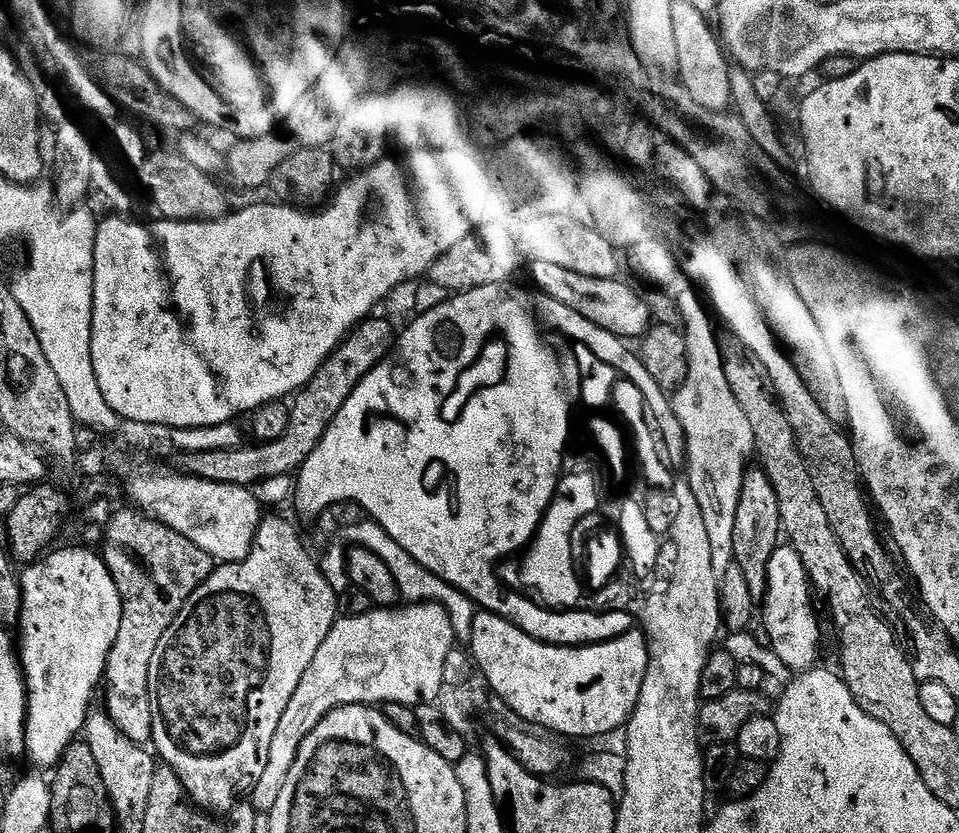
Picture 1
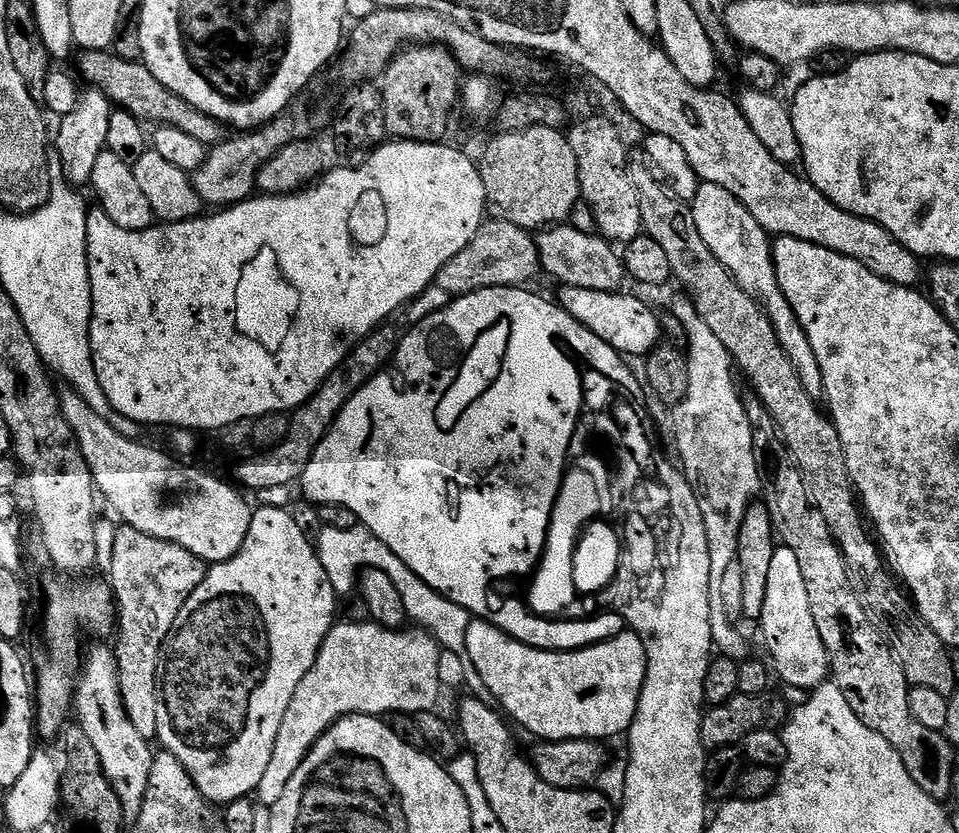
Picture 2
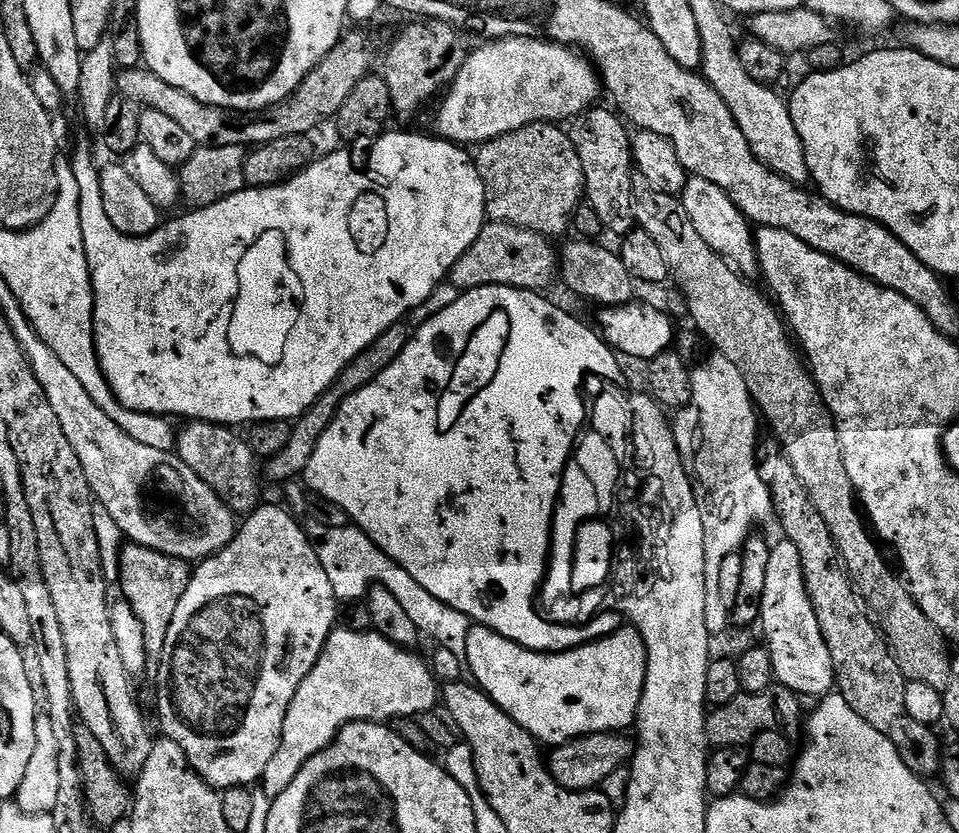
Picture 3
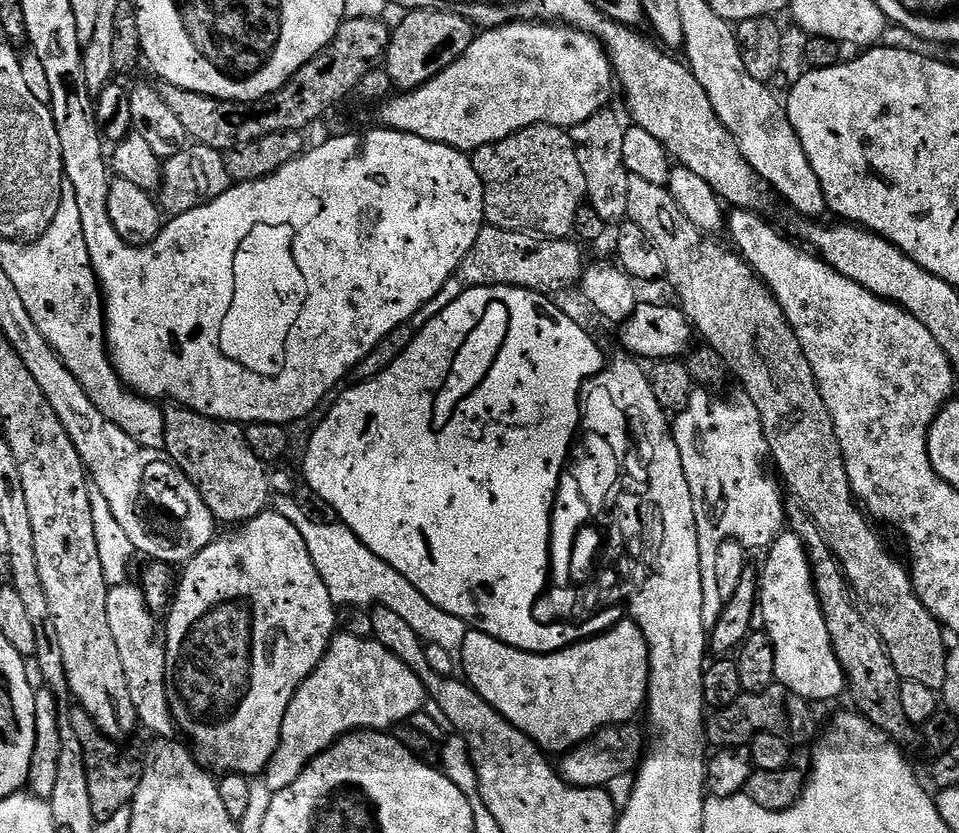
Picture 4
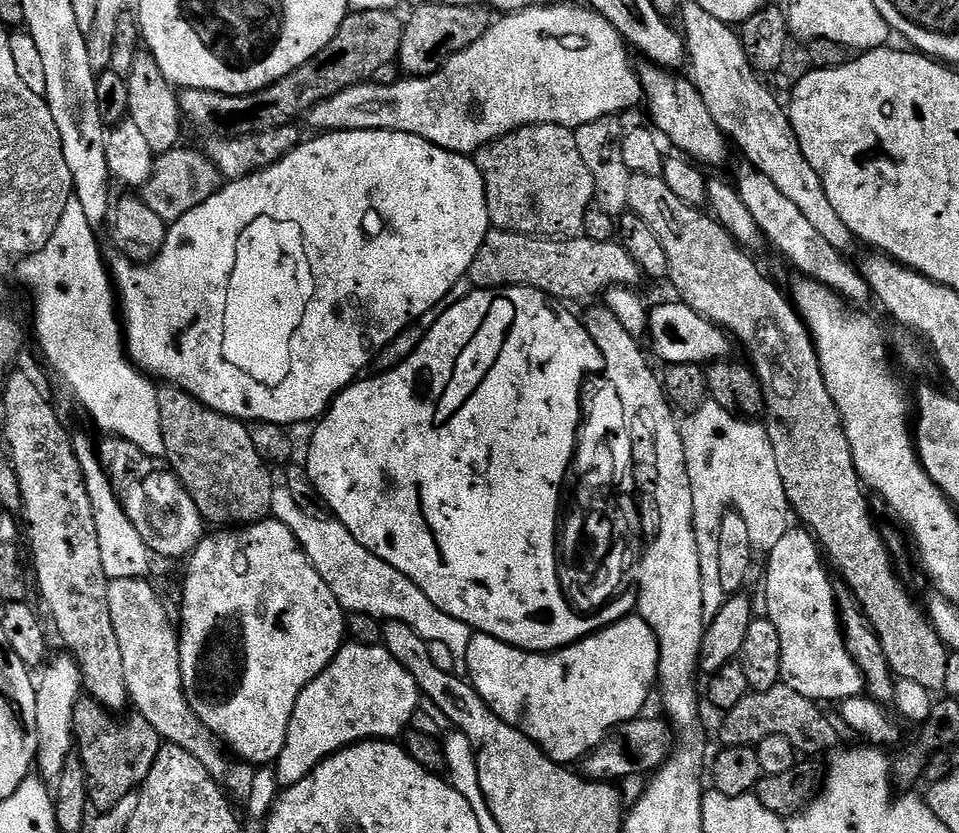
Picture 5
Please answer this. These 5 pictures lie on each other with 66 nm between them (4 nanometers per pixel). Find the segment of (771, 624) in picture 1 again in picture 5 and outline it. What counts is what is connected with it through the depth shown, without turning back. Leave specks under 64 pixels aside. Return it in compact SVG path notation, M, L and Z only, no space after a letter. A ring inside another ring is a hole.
M793 531L784 540L771 545L768 581L764 584L764 600L768 603L766 616L774 622L778 638L782 642L782 680L790 686L790 690L798 690L798 694L817 702L849 700L865 691L864 673L858 670L854 658L848 653L840 626L840 614L836 611L834 580L828 577L828 572L824 569L826 560L822 549L811 531L803 531Z

